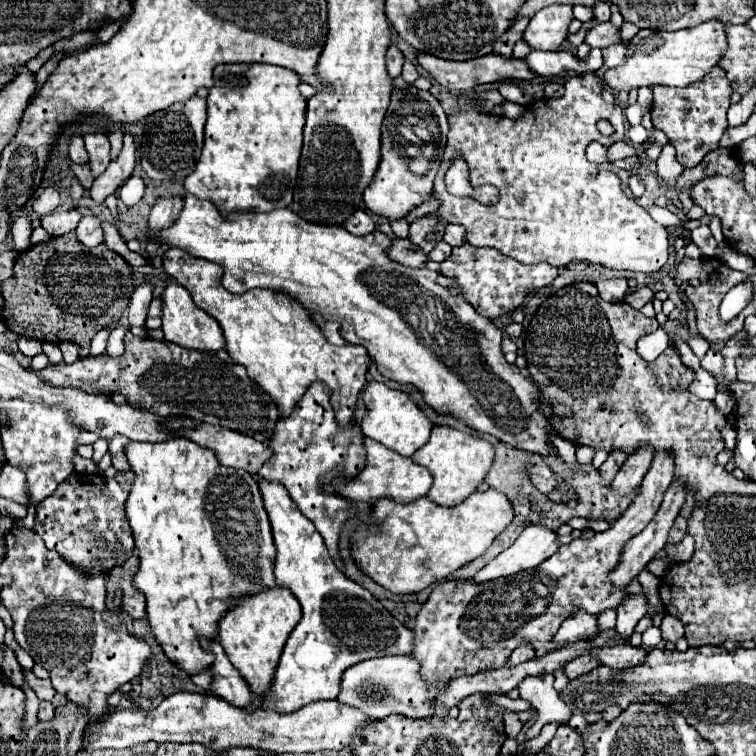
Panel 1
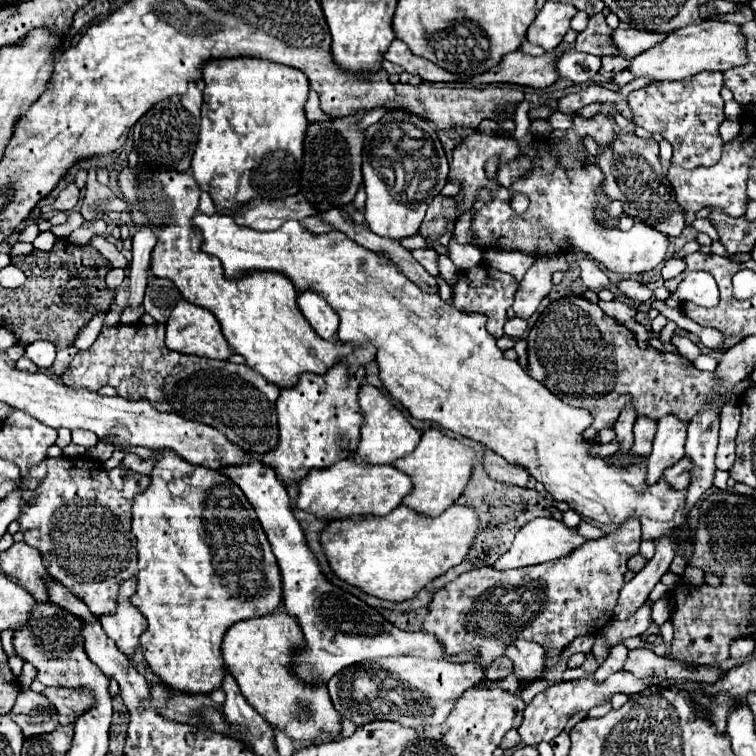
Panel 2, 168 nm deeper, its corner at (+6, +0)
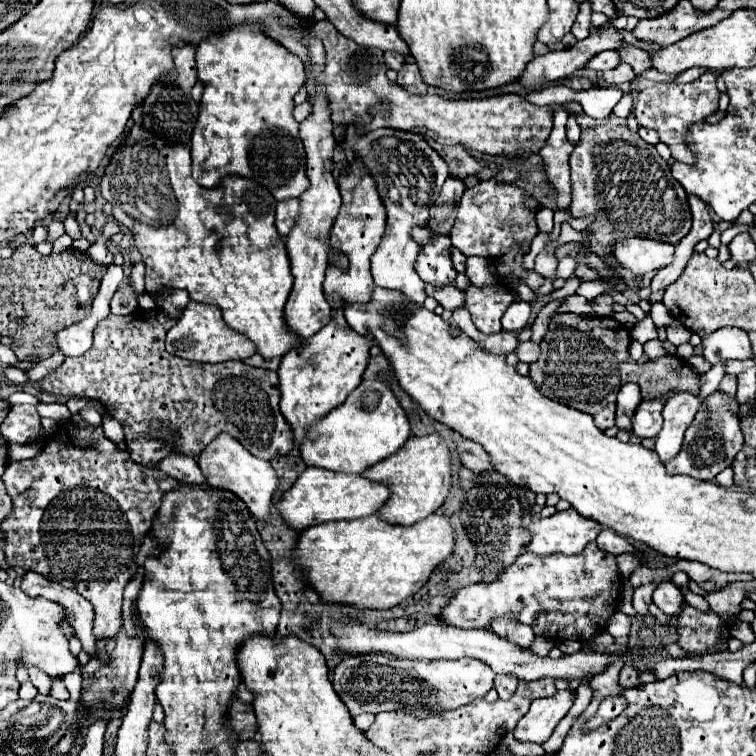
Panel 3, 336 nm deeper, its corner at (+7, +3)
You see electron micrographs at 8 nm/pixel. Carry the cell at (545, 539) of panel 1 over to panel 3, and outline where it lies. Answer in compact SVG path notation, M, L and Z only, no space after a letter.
M570 508L548 518L534 518L526 528L530 542L524 544L524 552L532 552L536 556L572 556L580 554L588 542L596 540L602 524L588 520Z

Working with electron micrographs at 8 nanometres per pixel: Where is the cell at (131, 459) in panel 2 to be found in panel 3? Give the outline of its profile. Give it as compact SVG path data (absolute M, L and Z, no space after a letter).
M172 452L160 460L160 464L156 464L156 470L168 472L168 476L176 478L180 484L206 484L198 462L192 456L178 456Z

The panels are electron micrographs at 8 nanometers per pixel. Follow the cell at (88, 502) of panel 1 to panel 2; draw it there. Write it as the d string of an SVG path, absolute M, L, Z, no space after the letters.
M81 457L45 459L29 467L27 487L21 491L21 515L17 517L23 541L41 551L41 559L49 575L63 583L75 597L79 597L89 611L99 619L117 611L117 591L123 581L137 575L137 539L131 533L133 499L151 485L147 475L137 475L125 467L105 469L103 465Z

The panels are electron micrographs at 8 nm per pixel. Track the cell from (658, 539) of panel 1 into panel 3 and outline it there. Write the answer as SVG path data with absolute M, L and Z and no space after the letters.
M726 394L708 396L710 408L706 412L700 412L686 430L680 454L664 464L668 474L690 474L700 480L714 480L718 472L732 464L736 452L740 452L740 448L744 446L744 436L738 430L738 416L728 412L728 402L730 396Z

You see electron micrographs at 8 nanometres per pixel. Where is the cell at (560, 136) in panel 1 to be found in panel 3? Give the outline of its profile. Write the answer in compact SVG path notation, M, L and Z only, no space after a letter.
M626 236L614 246L614 258L618 264L638 276L652 270L660 270L672 262L674 246L640 236Z

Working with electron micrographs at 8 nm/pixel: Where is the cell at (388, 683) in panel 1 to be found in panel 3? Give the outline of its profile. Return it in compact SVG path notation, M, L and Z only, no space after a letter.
M360 654L344 658L332 670L332 686L342 702L346 702L352 716L388 710L406 710L416 718L452 710L464 706L476 698L482 698L494 684L494 672L484 662L474 658L460 660L402 660L382 654Z

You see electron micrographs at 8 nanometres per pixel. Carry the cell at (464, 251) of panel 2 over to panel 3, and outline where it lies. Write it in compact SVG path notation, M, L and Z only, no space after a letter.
M484 256L466 258L466 276L474 286L490 286L498 282L498 274L492 260L484 260Z

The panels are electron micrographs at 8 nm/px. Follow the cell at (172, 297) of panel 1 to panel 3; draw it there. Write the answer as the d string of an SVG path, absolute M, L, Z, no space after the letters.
M190 302L182 316L178 318L176 326L168 332L166 336L166 350L174 356L194 360L194 362L226 362L226 360L244 360L256 352L254 344L246 338L240 336L238 332L230 330L224 320L222 312L218 306L212 304L200 304L200 302Z

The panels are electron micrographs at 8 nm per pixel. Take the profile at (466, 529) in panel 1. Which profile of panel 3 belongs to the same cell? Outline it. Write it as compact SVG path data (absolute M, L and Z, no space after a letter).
M442 512L430 514L412 526L394 526L372 514L348 522L324 522L300 532L292 556L324 602L386 610L414 596L426 584L436 564L452 554L454 538L454 526Z

